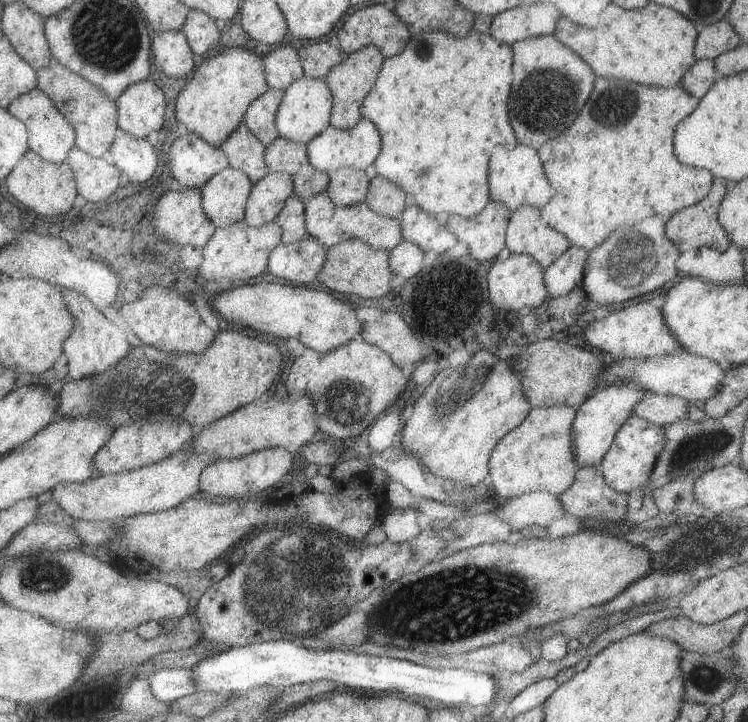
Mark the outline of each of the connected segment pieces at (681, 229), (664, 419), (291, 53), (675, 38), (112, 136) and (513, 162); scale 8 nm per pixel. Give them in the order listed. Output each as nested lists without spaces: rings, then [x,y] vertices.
[[[713,178],[707,196],[704,196],[692,206],[675,212],[666,220],[664,227],[665,235],[679,253],[686,252],[687,250],[697,250],[701,247],[715,249],[720,253],[727,250],[727,247],[730,245],[729,238],[727,238],[725,230],[719,226],[717,218],[719,206],[728,192],[729,186],[730,182],[728,180]]]
[[[645,394],[644,398],[633,406],[631,415],[658,426],[671,425],[680,419],[688,418],[689,402],[676,395]]]
[[[285,45],[264,57],[270,88],[286,91],[297,80],[306,77],[298,50]]]
[[[650,1],[646,6],[632,10],[610,3],[598,15],[595,27],[575,25],[567,18],[560,17],[554,29],[555,39],[575,52],[591,68],[594,76],[623,78],[623,80],[631,80],[631,83],[664,88],[676,86],[681,82],[685,72],[693,65],[695,61],[693,50],[697,33],[694,24],[687,18],[671,8]]]
[[[57,58],[49,66],[38,70],[38,87],[50,95],[59,110],[74,123],[78,130],[76,145],[79,148],[95,157],[109,157],[110,148],[114,145],[120,128],[117,101],[110,99],[101,88],[81,74],[63,66]]]
[[[517,144],[512,150],[495,146],[488,161],[488,198],[490,201],[502,203],[509,211],[515,211],[519,206],[530,205],[541,209],[554,198],[554,189],[545,177],[537,152]]]

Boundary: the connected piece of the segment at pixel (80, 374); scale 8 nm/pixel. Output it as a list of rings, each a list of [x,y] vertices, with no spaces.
[[[61,287],[61,290],[63,298],[66,298],[67,306],[70,306],[75,317],[73,334],[67,338],[64,344],[71,378],[81,380],[81,378],[103,374],[103,372],[115,368],[123,358],[129,356],[135,344],[133,336],[120,320],[109,320],[86,294],[69,288]]]

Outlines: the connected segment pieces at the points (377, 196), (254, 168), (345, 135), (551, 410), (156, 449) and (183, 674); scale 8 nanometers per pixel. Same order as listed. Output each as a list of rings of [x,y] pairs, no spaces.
[[[377,175],[371,180],[371,191],[367,194],[365,202],[375,214],[399,221],[410,202],[408,198],[409,194],[403,191],[398,185]]]
[[[243,122],[239,129],[223,144],[231,167],[246,171],[253,183],[260,182],[272,171],[266,162],[268,146]]]
[[[364,117],[351,129],[339,129],[330,125],[319,137],[308,144],[310,162],[317,169],[327,172],[331,176],[343,167],[365,170],[380,154],[379,146],[382,146],[382,140],[379,140],[379,134],[375,124]]]
[[[532,407],[527,417],[493,448],[488,461],[490,498],[507,500],[532,491],[561,495],[573,483],[578,470],[572,450],[572,407]]]
[[[139,421],[119,427],[111,441],[107,442],[107,445],[103,446],[103,449],[96,455],[97,473],[113,475],[163,461],[188,447],[194,440],[196,431],[186,421],[180,424]]]
[[[191,668],[154,669],[147,679],[155,697],[161,701],[175,702],[200,690]]]

